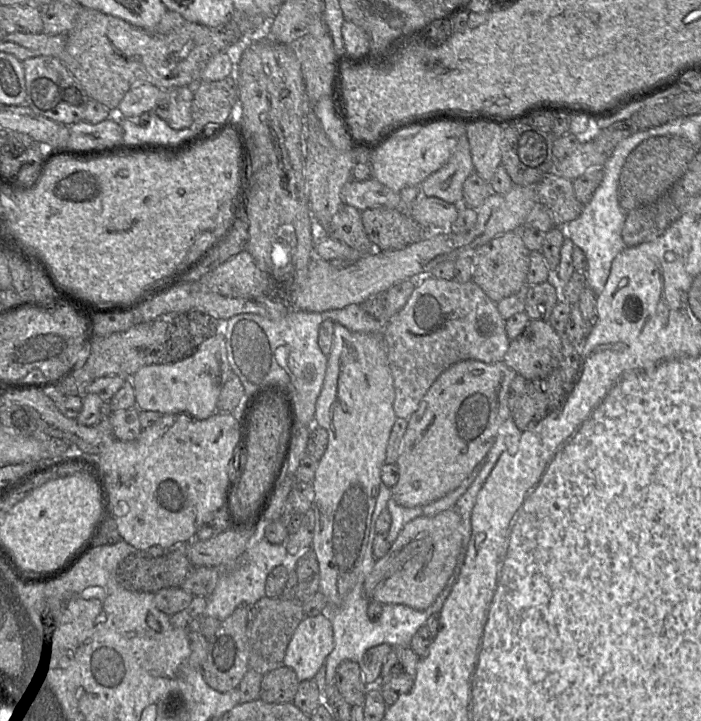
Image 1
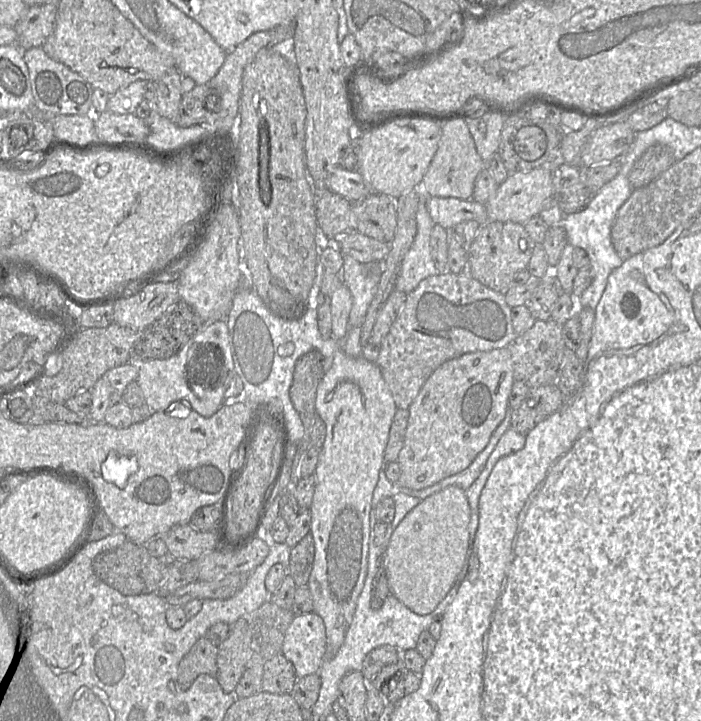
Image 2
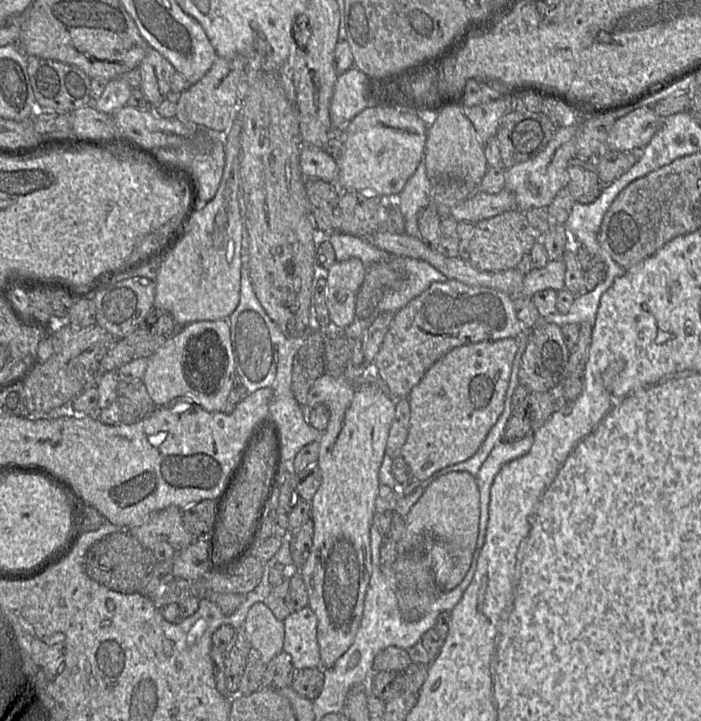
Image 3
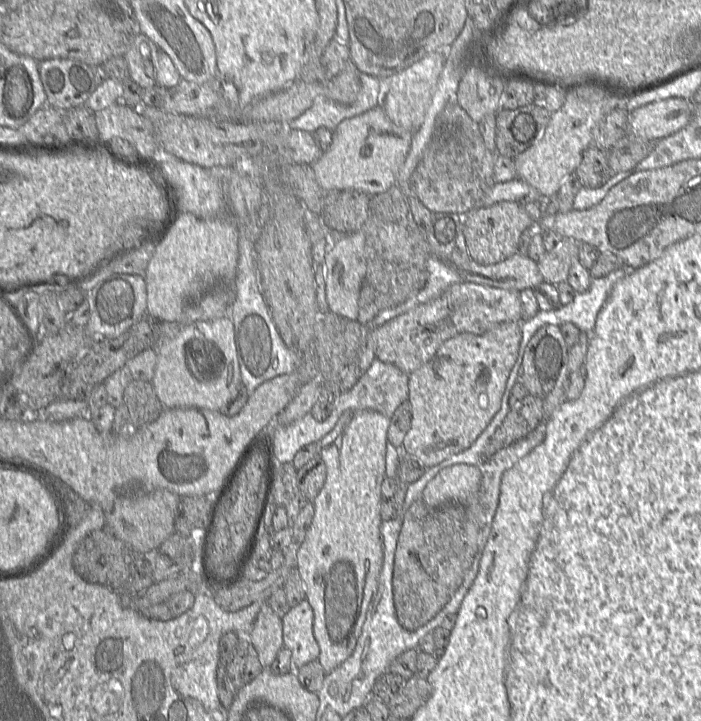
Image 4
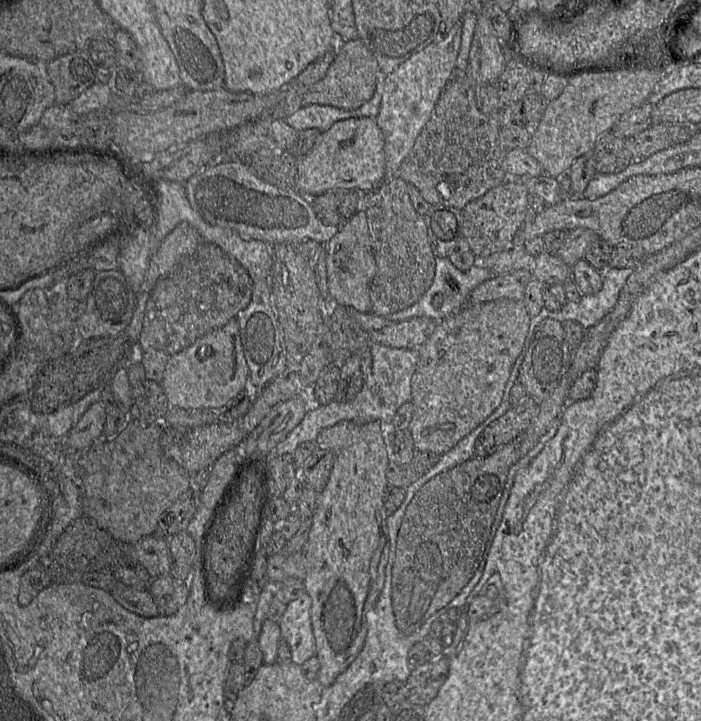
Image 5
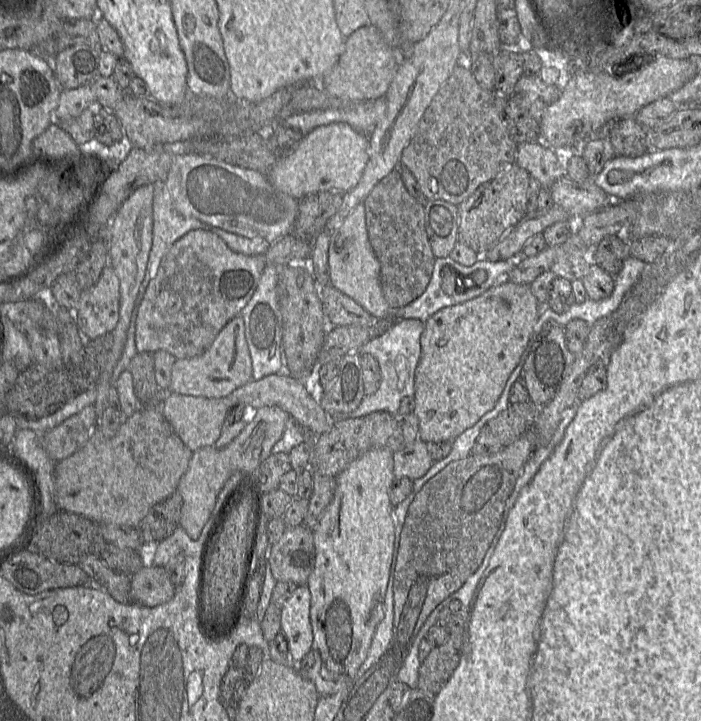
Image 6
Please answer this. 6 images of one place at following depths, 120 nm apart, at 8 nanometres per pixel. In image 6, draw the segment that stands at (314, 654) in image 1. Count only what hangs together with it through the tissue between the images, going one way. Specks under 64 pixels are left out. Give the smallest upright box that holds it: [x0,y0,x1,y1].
[280,586,312,663]

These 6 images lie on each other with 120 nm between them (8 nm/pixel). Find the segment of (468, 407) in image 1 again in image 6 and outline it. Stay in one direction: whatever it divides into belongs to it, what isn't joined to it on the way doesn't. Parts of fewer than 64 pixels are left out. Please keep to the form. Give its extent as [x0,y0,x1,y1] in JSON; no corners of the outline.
[413,279,539,443]

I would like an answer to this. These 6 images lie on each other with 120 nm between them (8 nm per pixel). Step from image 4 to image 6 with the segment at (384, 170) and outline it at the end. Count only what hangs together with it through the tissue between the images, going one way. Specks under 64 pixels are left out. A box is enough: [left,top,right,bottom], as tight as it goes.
[266,123,368,200]

